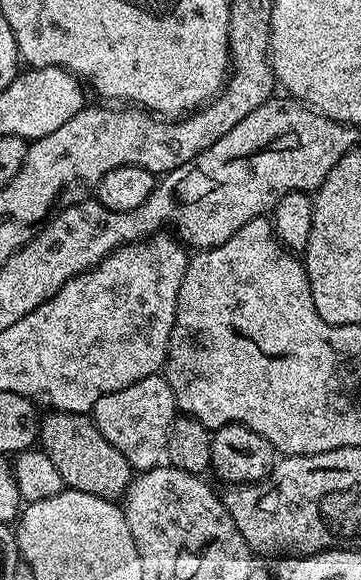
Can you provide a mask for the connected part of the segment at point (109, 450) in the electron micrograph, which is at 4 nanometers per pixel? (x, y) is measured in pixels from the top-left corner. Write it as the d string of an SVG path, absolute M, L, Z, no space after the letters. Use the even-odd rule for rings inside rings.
M51 410L48 413L40 419L37 444L49 462L57 466L64 485L106 500L118 501L126 496L133 479L131 463L97 430L94 419L82 412Z

